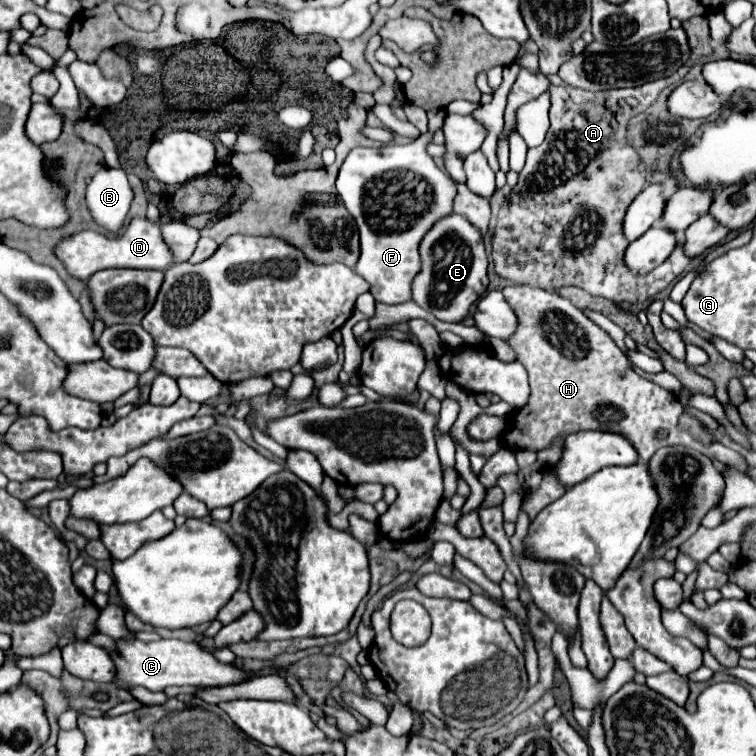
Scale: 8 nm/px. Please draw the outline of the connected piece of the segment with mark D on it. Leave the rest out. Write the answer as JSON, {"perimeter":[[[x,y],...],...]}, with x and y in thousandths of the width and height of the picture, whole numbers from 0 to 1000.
{"perimeter":[[[193,287],[175,290],[167,306],[156,313],[140,313],[124,306],[103,306],[71,324],[71,337],[85,348],[90,364],[114,372],[122,361],[144,354],[222,356],[228,351],[228,335],[212,313],[212,300]]]}

